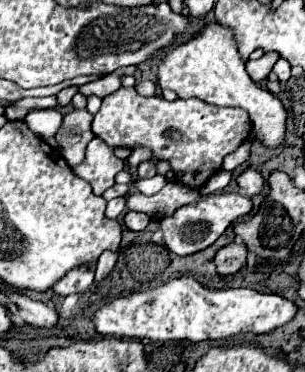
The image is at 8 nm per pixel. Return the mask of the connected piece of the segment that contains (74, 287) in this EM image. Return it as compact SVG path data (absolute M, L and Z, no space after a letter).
M92 262L80 264L80 266L68 270L66 276L62 276L62 278L54 284L54 292L60 294L60 296L84 292L84 290L94 282L94 270L96 270L96 264L92 264Z

